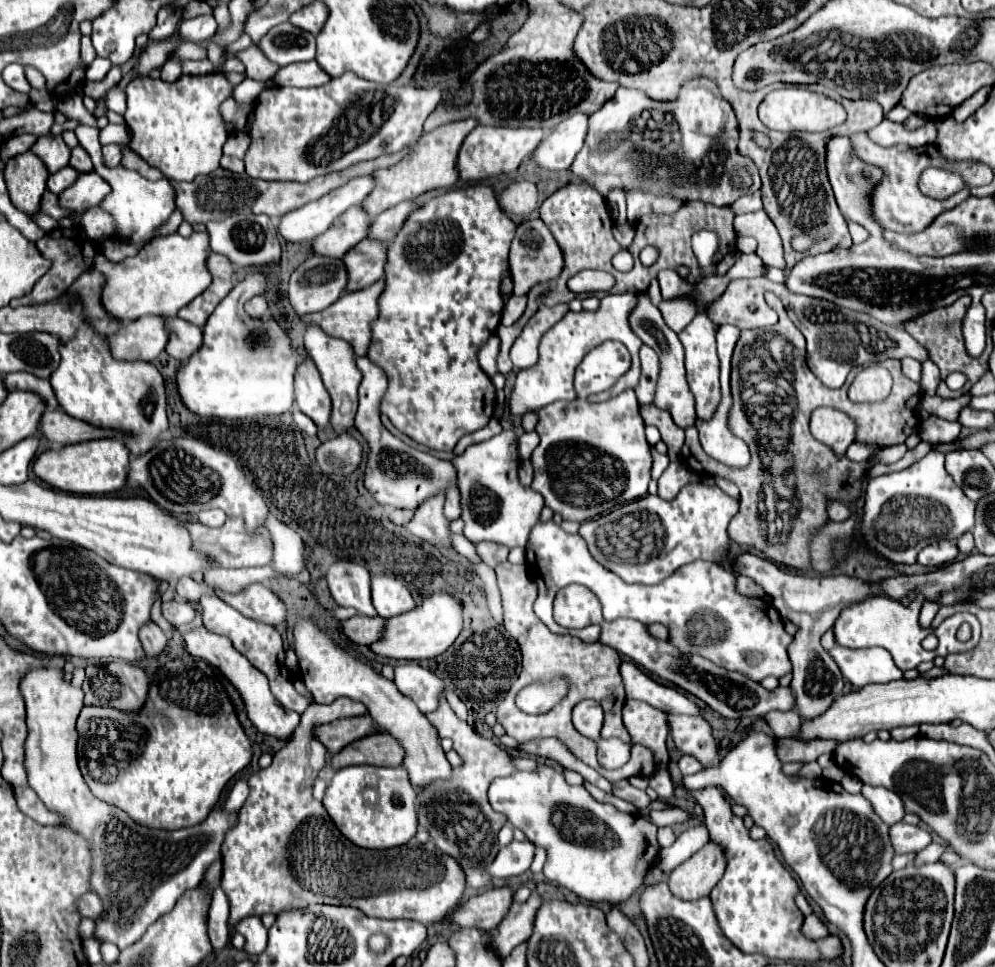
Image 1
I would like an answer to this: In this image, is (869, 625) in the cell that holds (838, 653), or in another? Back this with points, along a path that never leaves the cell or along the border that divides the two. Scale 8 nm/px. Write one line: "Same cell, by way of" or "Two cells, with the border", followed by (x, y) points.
Two cells, with the border (837, 644), (852, 649), (883, 647), (886, 651), (890, 652), (894, 663), (904, 672)

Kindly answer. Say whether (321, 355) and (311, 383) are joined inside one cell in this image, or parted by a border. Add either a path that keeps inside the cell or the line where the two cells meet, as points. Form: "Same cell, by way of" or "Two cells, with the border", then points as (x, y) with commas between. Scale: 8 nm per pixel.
Two cells, with the border (307, 354), (311, 362), (314, 362), (316, 369), (318, 369), (324, 387), (328, 390), (332, 400), (330, 429)

